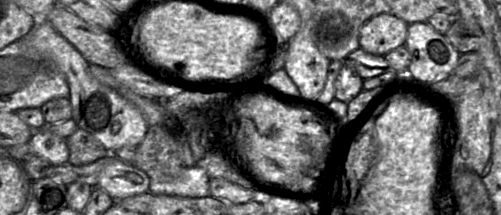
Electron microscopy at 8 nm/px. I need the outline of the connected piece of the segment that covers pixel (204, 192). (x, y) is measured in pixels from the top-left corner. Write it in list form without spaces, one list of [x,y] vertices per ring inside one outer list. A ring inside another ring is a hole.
[[[198,166],[184,167],[181,173],[171,181],[151,180],[149,192],[155,195],[177,195],[184,197],[210,196],[210,178],[206,171]]]

